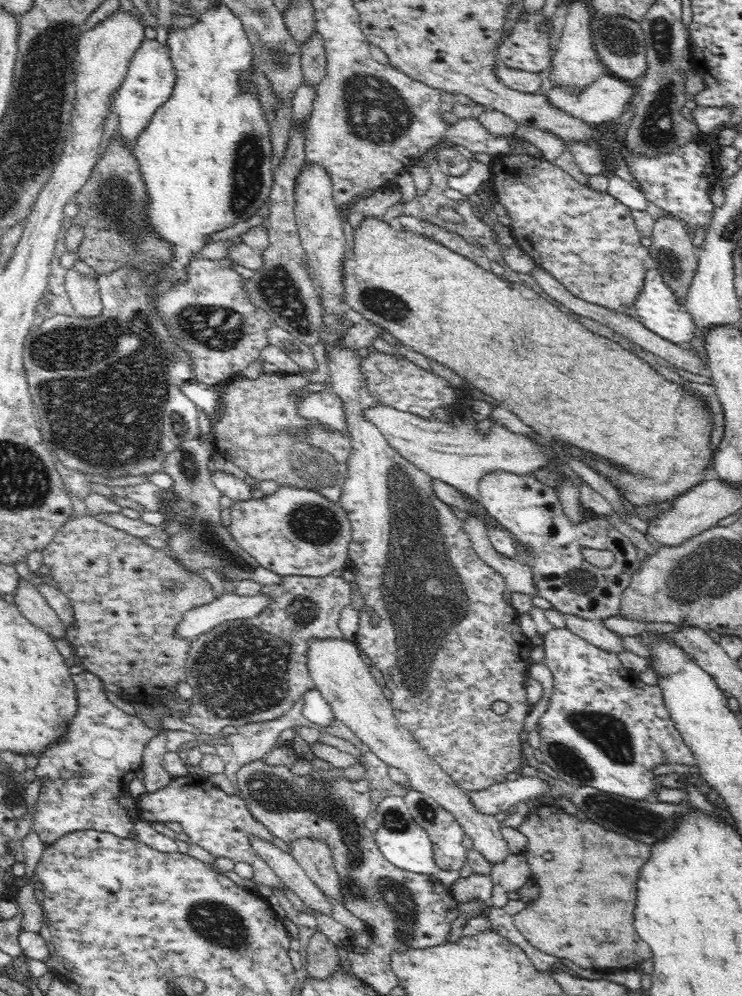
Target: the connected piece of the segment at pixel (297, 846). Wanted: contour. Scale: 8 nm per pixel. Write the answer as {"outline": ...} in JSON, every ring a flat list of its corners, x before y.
{"outline":[[298,839,289,842,290,854,314,885,327,896,332,896,338,902,344,903,345,897,341,891,342,882,336,871,334,855,330,845,316,839]]}

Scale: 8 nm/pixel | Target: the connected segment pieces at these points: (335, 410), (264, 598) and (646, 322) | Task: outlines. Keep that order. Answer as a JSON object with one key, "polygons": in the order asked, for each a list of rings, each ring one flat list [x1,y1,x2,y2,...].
{"polygons":[[[327,390,304,396,298,403,297,411,303,418,311,420,312,426,314,422,317,422,317,424,321,424,323,428,338,429,338,431,342,431,342,433,345,434,345,428,348,428,348,425,343,424,344,407,341,406,344,406,342,399,340,399,336,393,332,392,332,390]],[[263,591,258,592,256,596,240,596,234,592,228,592,214,599,210,604,185,612,182,620,178,622,176,634,192,642,226,620,258,616,266,608,270,599,271,596]],[[646,269,646,278,641,280,641,287,635,294,632,302,633,313,636,320,642,323,648,330,662,336,670,342,681,345,683,341,693,339,695,330,691,326,691,320,687,312,683,310,679,303,679,298,674,295,674,291,664,283,664,278,660,275,658,269]]]}

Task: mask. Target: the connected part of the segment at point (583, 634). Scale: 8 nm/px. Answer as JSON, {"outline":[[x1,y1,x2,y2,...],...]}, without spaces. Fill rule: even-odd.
{"outline":[[566,615,566,629,604,651,618,653,624,651,622,636,610,631,598,620,586,620,574,615]]}

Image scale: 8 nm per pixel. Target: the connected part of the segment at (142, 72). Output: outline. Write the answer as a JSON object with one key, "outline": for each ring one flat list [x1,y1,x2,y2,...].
{"outline":[[155,39,146,40,134,54,123,86,115,93,112,108,118,116,118,135,128,146,132,145,147,124,150,124,154,112,171,98,177,80,175,68,169,57,169,48,162,46]]}

